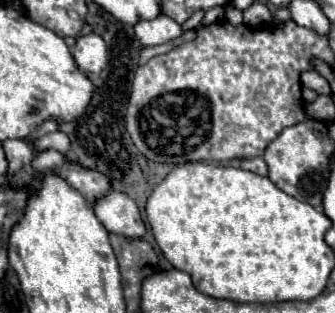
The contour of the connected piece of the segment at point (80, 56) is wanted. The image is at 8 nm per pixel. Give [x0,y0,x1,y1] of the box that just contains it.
[72,33,108,73]

